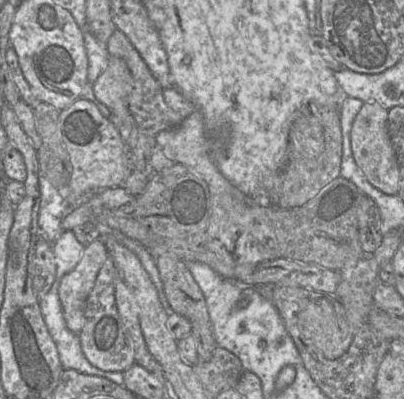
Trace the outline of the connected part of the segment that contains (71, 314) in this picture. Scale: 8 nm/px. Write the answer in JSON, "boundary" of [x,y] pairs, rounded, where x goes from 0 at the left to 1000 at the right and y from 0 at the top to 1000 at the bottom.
{"boundary":[[[238,599],[210,619],[191,667],[163,684],[146,714],[146,752],[168,825],[196,837],[208,815],[208,777],[248,672],[270,642],[260,609]]]}

